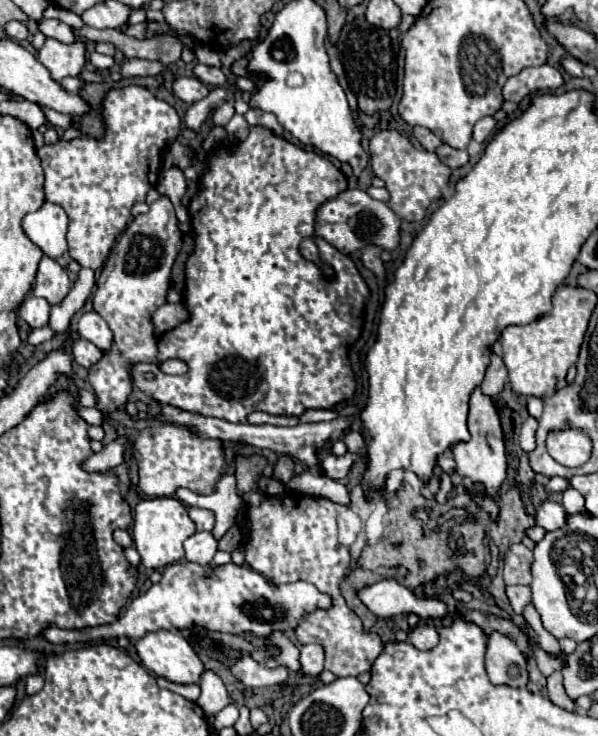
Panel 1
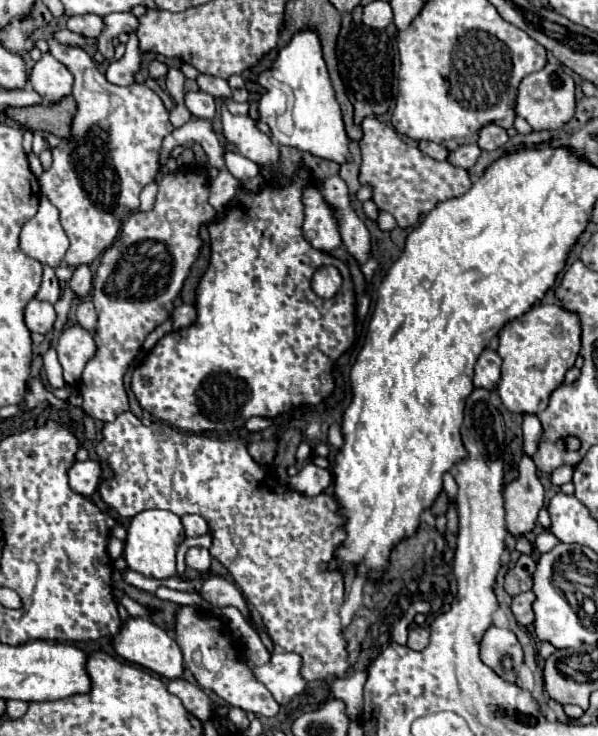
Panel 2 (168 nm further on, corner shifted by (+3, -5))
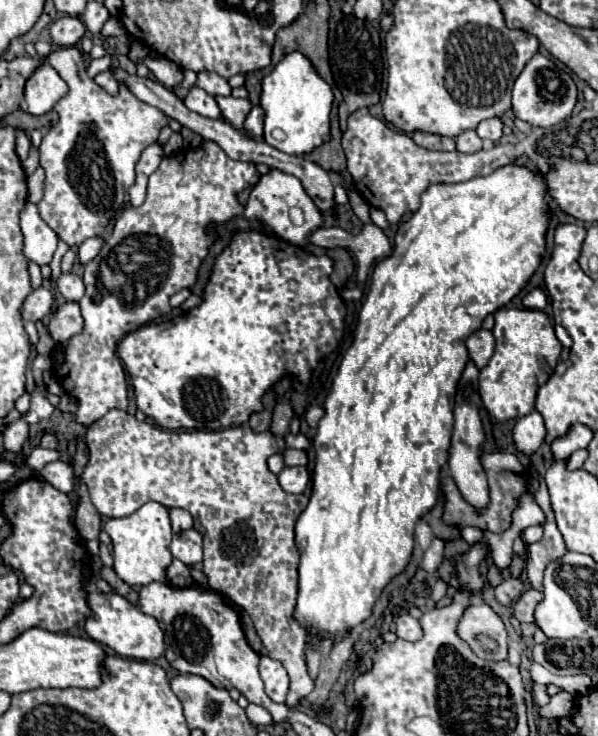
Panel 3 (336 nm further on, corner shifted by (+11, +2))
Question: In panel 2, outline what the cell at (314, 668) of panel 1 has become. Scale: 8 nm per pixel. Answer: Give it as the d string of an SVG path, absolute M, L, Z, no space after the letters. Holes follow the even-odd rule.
M275 653L269 663L255 667L253 673L257 679L271 691L279 705L289 703L291 697L299 695L305 689L305 679L301 679L301 657L297 653Z

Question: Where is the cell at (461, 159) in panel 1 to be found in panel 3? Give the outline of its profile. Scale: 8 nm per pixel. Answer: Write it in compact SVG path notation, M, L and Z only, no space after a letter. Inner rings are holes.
M467 130L467 132L461 132L457 136L457 152L463 152L463 154L473 154L477 150L483 148L483 140L473 132L473 130Z

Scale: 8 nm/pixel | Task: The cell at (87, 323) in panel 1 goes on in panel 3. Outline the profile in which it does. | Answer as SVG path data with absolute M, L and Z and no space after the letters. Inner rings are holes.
M61 274L59 282L57 282L57 290L61 292L61 296L67 300L67 302L79 302L81 296L85 294L85 286L83 286L83 280L77 276L77 274Z

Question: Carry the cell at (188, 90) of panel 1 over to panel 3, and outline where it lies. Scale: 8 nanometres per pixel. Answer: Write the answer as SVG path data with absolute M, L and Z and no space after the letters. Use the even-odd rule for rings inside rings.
M193 86L193 88L187 92L187 96L183 98L183 104L185 104L189 110L201 114L201 116L207 116L207 118L221 118L219 106L217 106L215 98L213 98L211 94L207 94L205 90L197 88L197 86Z

